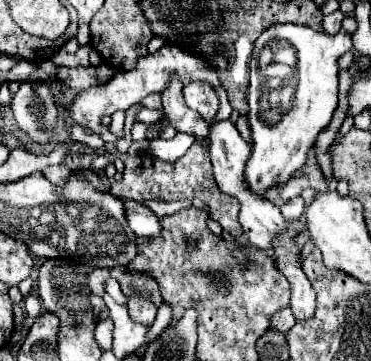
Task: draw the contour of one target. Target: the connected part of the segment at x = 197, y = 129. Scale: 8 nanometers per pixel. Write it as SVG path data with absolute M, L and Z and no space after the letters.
M171 76L165 90L161 92L163 100L163 112L169 124L177 132L193 134L197 140L209 138L209 124L201 118L201 114L195 114L183 98L183 82L177 76Z

